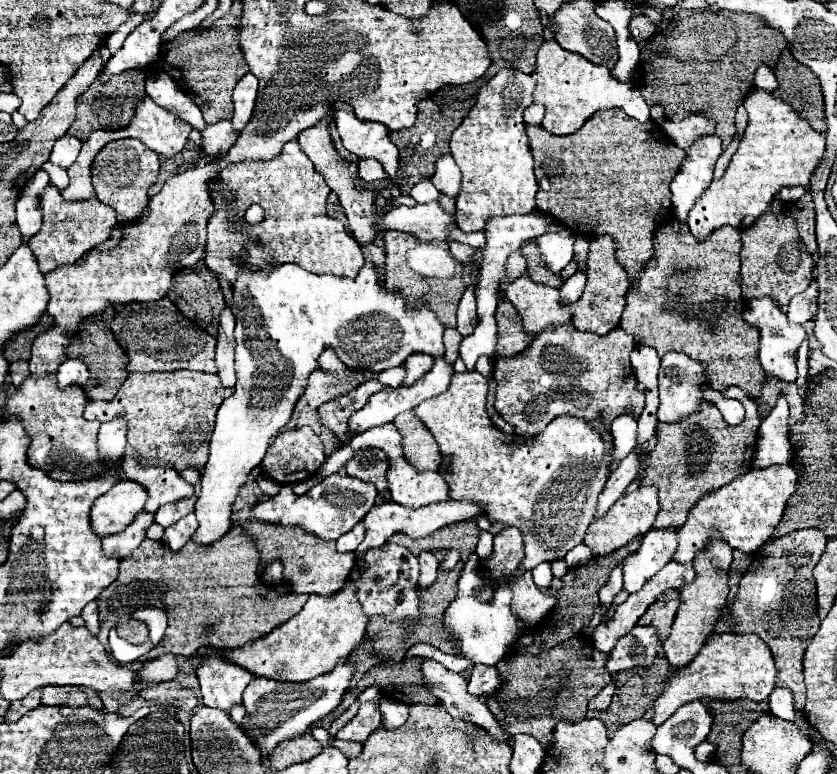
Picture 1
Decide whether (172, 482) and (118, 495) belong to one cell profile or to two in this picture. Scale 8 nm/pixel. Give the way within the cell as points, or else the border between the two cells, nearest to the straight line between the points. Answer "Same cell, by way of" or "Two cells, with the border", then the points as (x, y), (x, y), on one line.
Two cells, with the border (120, 479), (135, 480), (135, 482), (139, 482), (147, 490), (148, 498), (144, 505), (144, 511)

